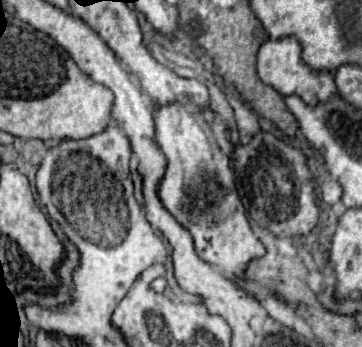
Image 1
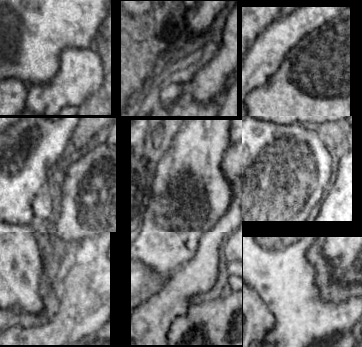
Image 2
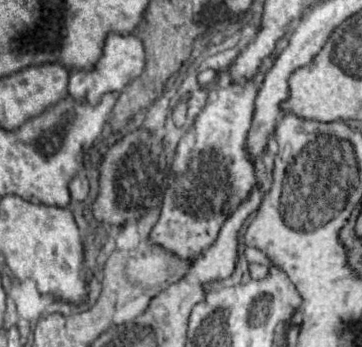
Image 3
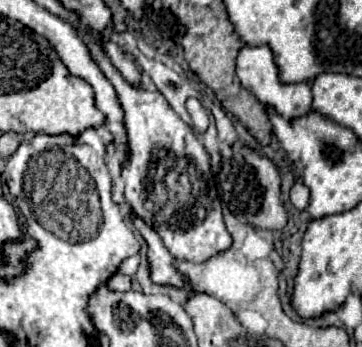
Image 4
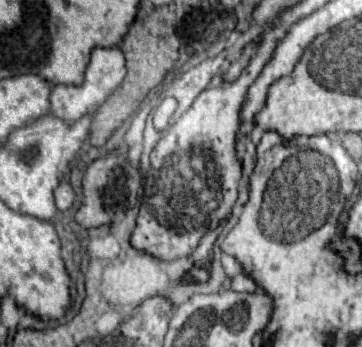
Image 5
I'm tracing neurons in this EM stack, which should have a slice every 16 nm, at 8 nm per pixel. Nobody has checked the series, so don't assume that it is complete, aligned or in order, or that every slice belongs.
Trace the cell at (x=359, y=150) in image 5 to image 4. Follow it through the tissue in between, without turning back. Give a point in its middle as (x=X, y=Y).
(x=8, y=143)

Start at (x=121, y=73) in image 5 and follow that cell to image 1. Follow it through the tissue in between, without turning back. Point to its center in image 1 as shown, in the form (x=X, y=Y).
(x=279, y=62)

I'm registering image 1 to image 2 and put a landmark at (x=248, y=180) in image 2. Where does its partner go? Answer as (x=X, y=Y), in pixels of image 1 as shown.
(x=119, y=193)

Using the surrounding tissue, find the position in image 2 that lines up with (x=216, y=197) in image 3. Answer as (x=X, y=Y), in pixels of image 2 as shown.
(x=195, y=216)

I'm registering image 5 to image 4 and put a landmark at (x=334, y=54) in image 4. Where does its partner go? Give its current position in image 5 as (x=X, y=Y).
(x=27, y=54)

